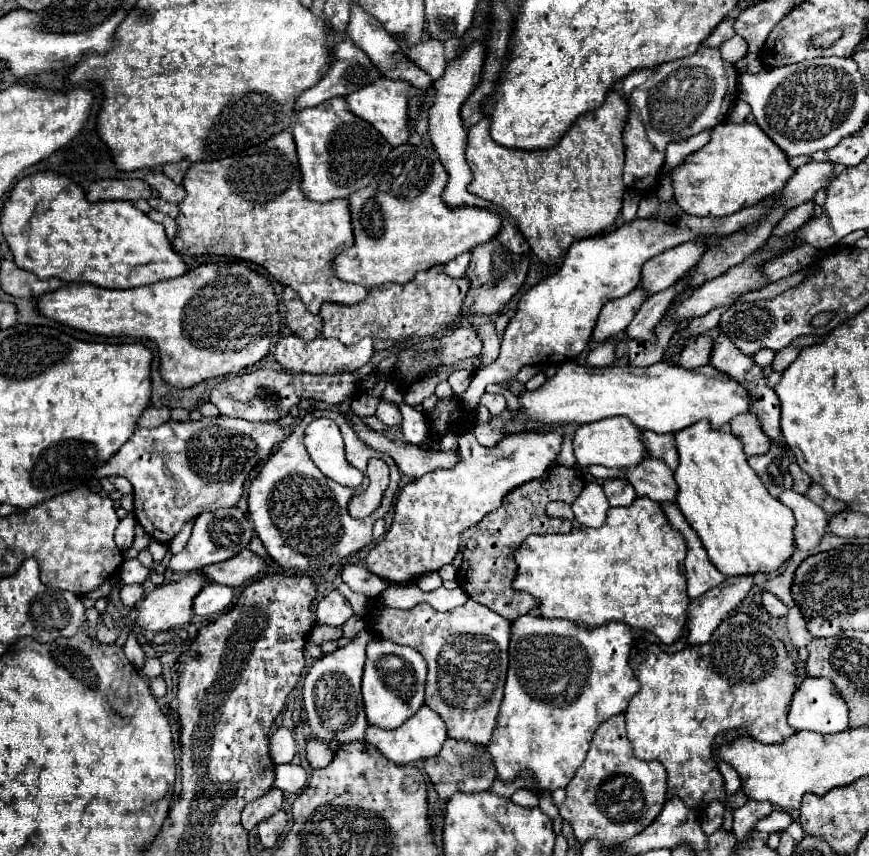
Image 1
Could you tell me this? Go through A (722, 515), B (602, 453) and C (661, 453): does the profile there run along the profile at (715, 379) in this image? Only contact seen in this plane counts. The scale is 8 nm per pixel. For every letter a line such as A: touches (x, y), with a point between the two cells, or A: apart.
A: touches (696, 422)
B: touches (611, 417)
C: touches (656, 431)

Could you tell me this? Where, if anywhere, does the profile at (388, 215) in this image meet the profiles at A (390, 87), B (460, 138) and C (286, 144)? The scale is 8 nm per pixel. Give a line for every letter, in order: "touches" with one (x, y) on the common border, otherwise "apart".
A: touches (400, 144)
B: touches (447, 183)
C: touches (347, 249)

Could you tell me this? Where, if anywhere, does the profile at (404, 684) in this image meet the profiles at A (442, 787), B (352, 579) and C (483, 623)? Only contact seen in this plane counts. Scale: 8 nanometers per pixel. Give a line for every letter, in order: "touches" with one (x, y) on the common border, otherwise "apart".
A: apart
B: apart
C: touches (416, 651)

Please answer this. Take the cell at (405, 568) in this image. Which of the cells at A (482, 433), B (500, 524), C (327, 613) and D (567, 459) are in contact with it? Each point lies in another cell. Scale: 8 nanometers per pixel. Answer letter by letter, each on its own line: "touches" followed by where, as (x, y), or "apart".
A: touches (481, 443)
B: touches (500, 506)
C: apart
D: touches (560, 448)

